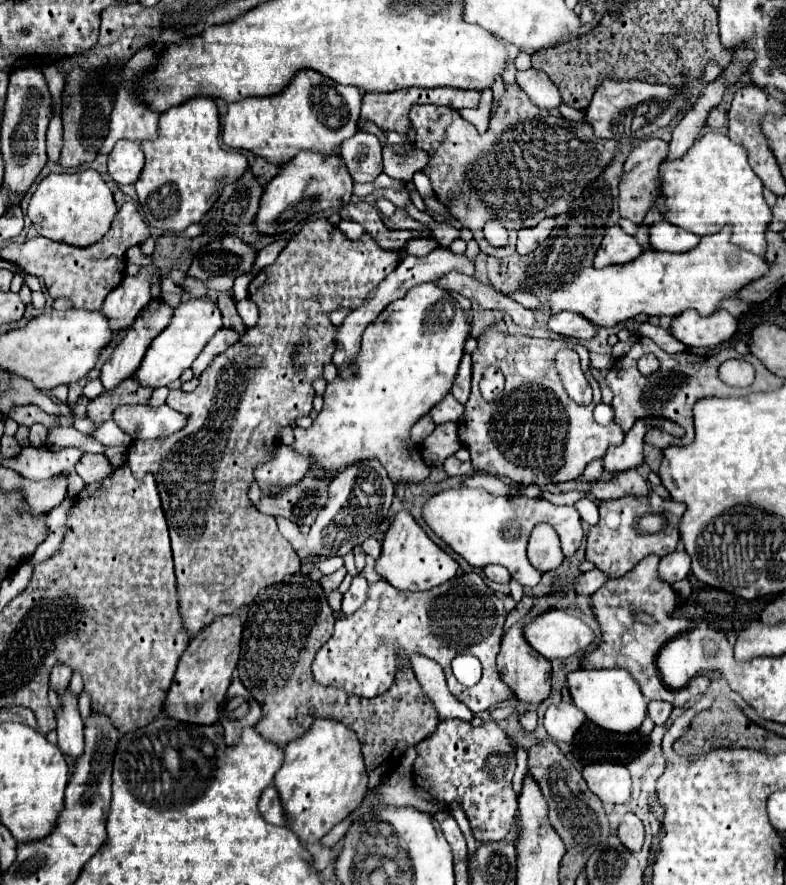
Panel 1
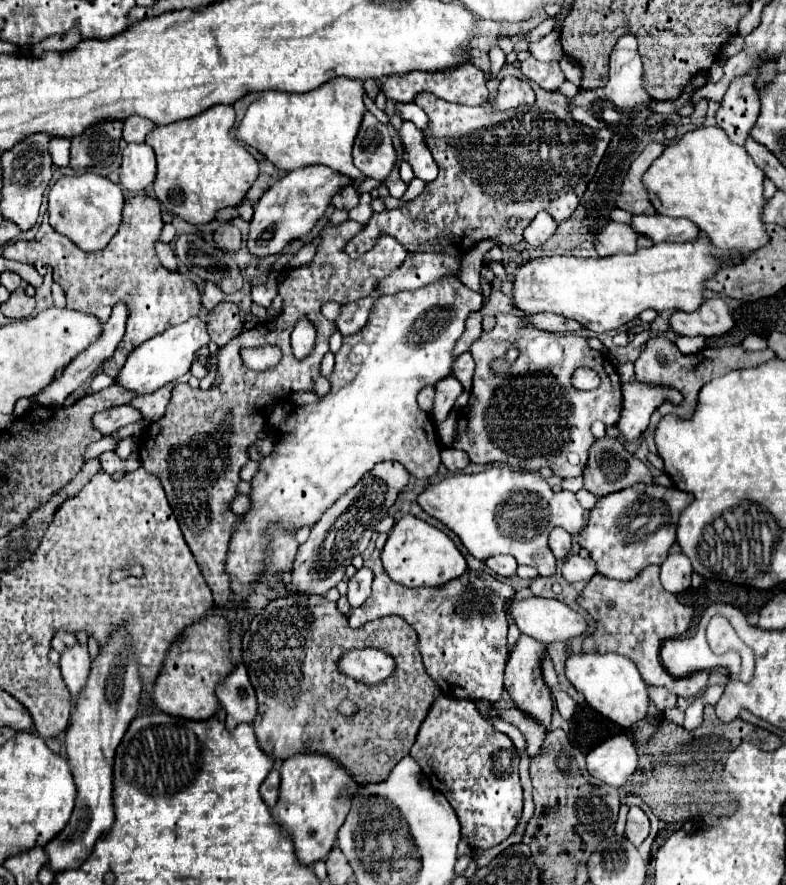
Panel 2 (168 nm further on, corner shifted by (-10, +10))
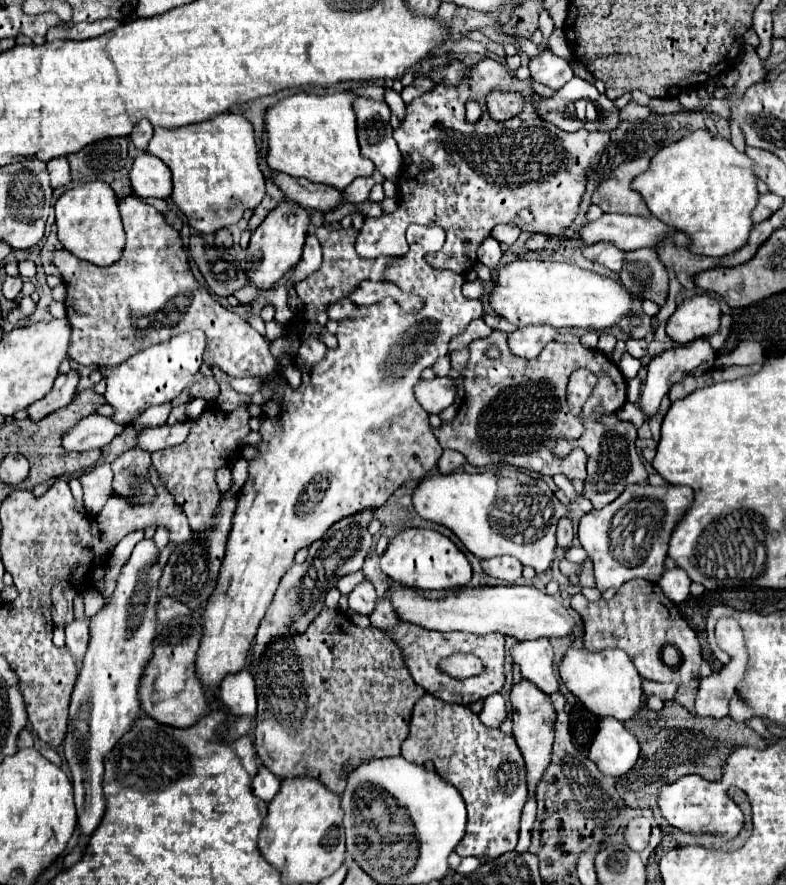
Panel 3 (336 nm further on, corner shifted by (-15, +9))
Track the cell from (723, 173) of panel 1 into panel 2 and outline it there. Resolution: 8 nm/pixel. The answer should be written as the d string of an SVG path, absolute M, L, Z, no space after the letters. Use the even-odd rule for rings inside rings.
M698 127L688 131L678 143L668 143L662 155L644 173L644 183L656 213L690 219L702 233L710 237L710 241L714 241L718 249L734 249L748 255L770 241L762 223L762 209L766 203L762 197L764 173L758 165L754 165L746 149L732 143L720 127Z

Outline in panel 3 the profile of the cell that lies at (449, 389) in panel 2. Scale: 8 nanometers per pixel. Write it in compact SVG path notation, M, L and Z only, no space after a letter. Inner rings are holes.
M451 376L435 378L431 382L421 380L419 386L415 386L415 396L423 406L423 410L427 410L429 414L441 414L455 402L457 396L455 380Z

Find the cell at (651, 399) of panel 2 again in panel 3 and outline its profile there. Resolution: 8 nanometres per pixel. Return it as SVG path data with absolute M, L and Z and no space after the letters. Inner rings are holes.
M699 338L699 340L695 340L695 342L687 344L687 346L675 346L673 350L665 350L663 354L655 356L649 362L649 366L647 366L647 380L643 384L643 392L641 392L641 398L637 402L639 408L641 408L641 412L647 418L655 416L657 410L659 410L661 398L671 390L673 384L677 384L681 378L685 378L689 374L698 374L700 376L713 368L713 364L715 364L715 350L711 348L711 344L705 338L703 340Z

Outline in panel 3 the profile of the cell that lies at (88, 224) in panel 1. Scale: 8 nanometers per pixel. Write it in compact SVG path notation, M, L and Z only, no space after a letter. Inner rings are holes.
M93 180L65 190L55 204L55 218L57 236L63 248L73 252L77 258L93 262L97 266L109 266L111 262L119 260L119 254L125 246L125 232L117 208L117 196L107 182Z

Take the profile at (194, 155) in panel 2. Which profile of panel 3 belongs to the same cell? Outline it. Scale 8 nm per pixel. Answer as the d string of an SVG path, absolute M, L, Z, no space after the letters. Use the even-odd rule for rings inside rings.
M233 112L183 128L155 128L147 152L161 158L173 174L171 202L185 214L189 226L211 234L237 224L245 210L253 210L265 196L263 172L257 164L257 148L251 122Z

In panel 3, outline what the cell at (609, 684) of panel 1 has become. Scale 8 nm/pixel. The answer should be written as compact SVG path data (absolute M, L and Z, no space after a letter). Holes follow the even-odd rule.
M569 648L559 666L559 674L569 692L573 692L585 704L585 708L595 716L601 718L611 716L617 718L619 722L627 722L635 718L643 708L641 676L635 670L631 658L619 648L607 648L601 652L589 652L585 648L581 650Z

